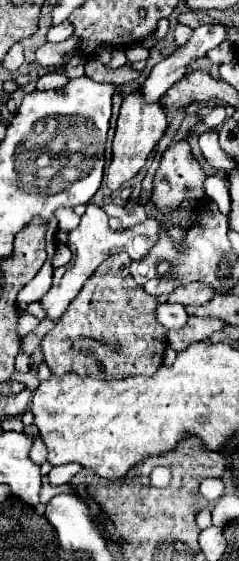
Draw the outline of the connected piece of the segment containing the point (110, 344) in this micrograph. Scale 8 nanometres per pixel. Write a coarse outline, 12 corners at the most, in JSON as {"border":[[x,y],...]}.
{"border":[[125,252],[43,338],[55,376],[151,376],[167,328]]}

